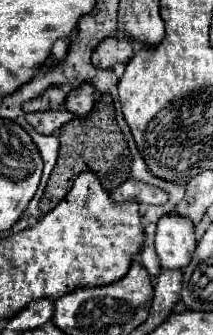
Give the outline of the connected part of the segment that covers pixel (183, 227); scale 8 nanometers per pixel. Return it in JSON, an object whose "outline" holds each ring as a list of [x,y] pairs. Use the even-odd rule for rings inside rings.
{"outline":[[[168,214],[160,218],[154,246],[162,270],[186,268],[196,248],[194,224],[188,218],[180,218],[178,214]]]}

